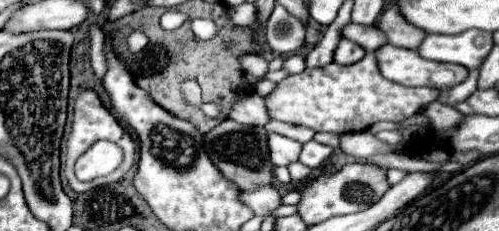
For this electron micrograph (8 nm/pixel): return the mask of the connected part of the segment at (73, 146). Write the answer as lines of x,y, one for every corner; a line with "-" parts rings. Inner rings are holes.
83,91
83,93
77,97
77,101
75,101
73,127
71,127
71,135
69,135
69,141
67,141
67,163
65,163
65,175
67,175
67,181
69,181
71,189
77,191
77,193
83,193
83,191
87,191
87,189
93,189
93,187
99,187
99,185
105,185
105,183
111,183
111,181
119,181
119,179
131,169
133,161
135,161
135,143
133,143
133,139
129,137
129,133
127,133
127,131
115,121
115,117
113,117
113,115
101,105
99,97
97,97
93,91
-
101,139
117,143
117,145
123,149
125,159
123,159
123,163
121,163
111,175
107,175
107,177
97,177
97,179
89,181
89,183
81,183
81,181
73,175
73,165
75,165
77,157
89,149
91,143
101,141

